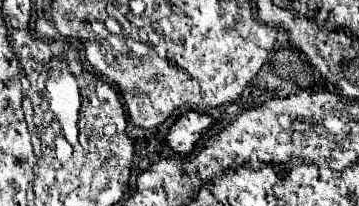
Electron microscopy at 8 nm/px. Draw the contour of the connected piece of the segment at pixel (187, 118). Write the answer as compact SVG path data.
M187 112L181 114L175 124L171 126L171 130L165 134L163 142L167 148L171 148L175 154L185 156L193 150L193 144L201 138L201 134L205 130L209 130L215 124L215 120L207 114L199 114L199 112Z

